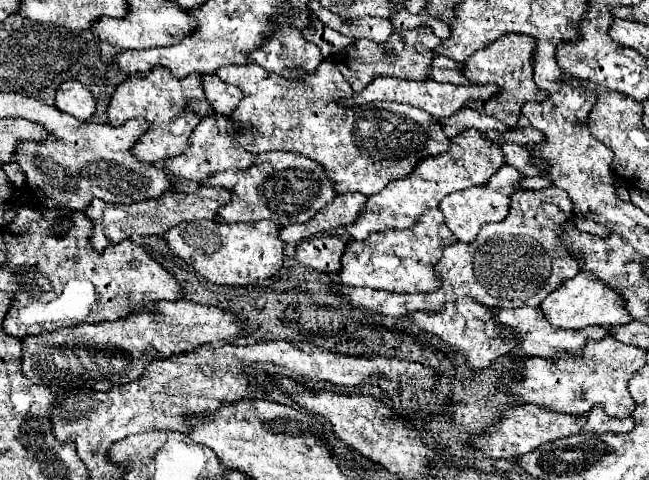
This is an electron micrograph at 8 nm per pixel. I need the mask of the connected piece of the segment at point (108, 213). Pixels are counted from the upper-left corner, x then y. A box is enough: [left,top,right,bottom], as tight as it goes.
[86,187,230,251]

